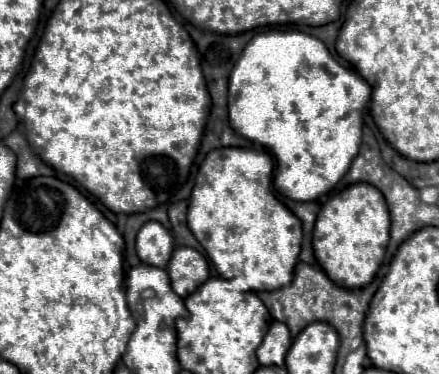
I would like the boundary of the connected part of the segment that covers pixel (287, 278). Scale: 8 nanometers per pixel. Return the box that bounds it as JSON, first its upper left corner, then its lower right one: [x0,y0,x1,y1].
[187,147,303,291]

